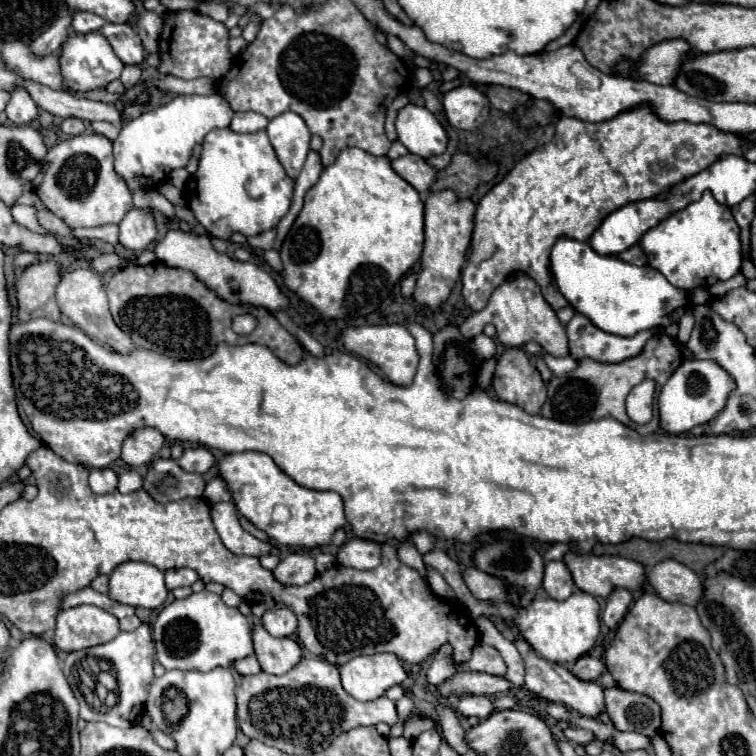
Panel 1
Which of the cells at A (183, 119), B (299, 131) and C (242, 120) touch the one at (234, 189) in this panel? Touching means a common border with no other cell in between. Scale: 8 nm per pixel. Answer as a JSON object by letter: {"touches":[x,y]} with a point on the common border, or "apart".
{"A":{"touches":[213,129]},"B":{"touches":[277,156]},"C":{"touches":[245,132]}}

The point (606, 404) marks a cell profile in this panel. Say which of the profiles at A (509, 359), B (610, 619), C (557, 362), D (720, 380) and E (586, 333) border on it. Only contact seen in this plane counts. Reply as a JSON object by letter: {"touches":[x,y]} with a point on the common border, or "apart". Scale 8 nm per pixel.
{"A":{"touches":[543,381]},"B":"apart","C":{"touches":[553,372]},"D":{"touches":[670,375]},"E":{"touches":[622,359]}}

